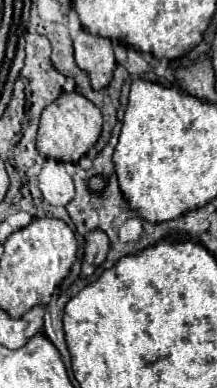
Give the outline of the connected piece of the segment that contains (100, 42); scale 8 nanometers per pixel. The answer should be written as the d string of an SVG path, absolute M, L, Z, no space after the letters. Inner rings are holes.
M80 28L74 38L74 56L76 64L90 74L94 88L106 88L112 78L112 70L116 66L114 46L110 38L94 36Z

